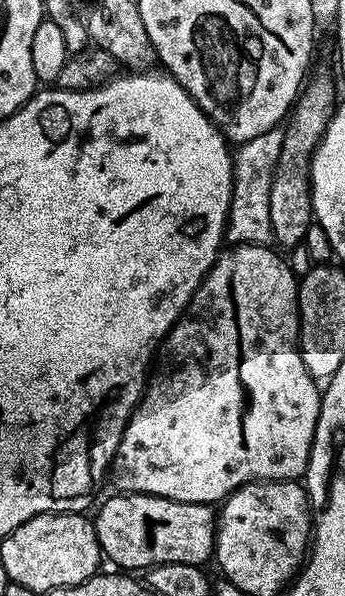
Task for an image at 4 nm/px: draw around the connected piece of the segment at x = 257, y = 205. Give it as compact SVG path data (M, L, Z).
M277 127L258 135L255 139L241 142L233 152L232 159L232 199L225 238L229 244L267 245L273 242L273 228L270 222L270 183L277 161L281 157L284 129Z

